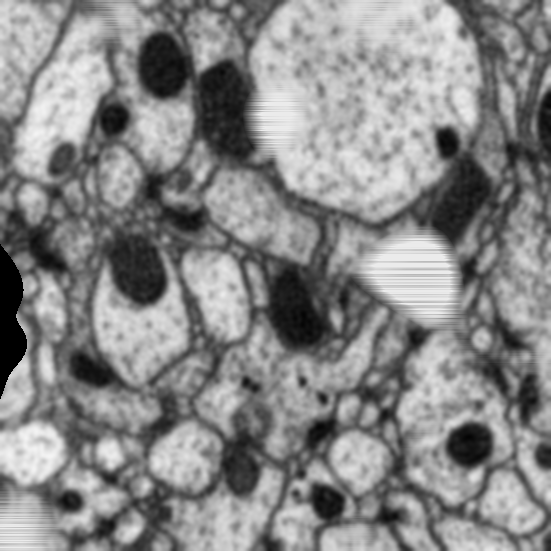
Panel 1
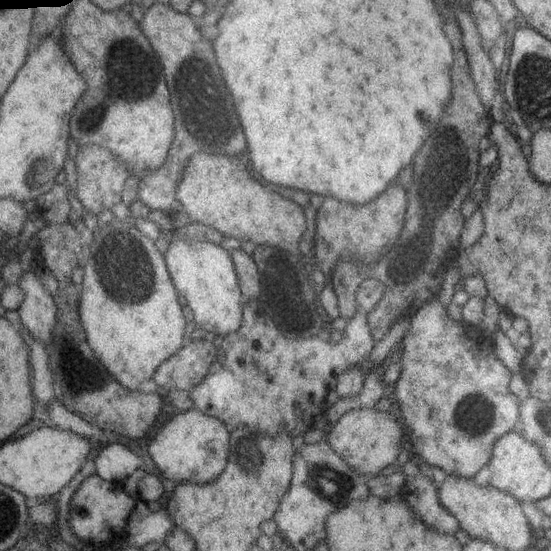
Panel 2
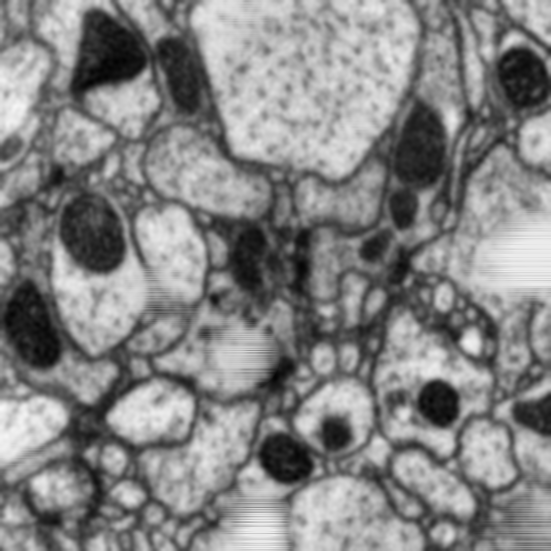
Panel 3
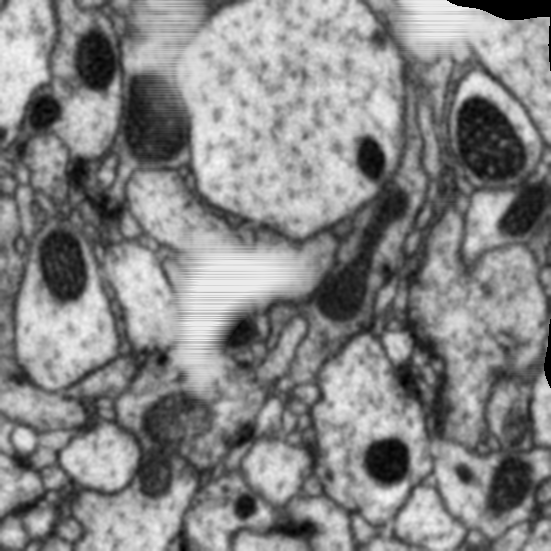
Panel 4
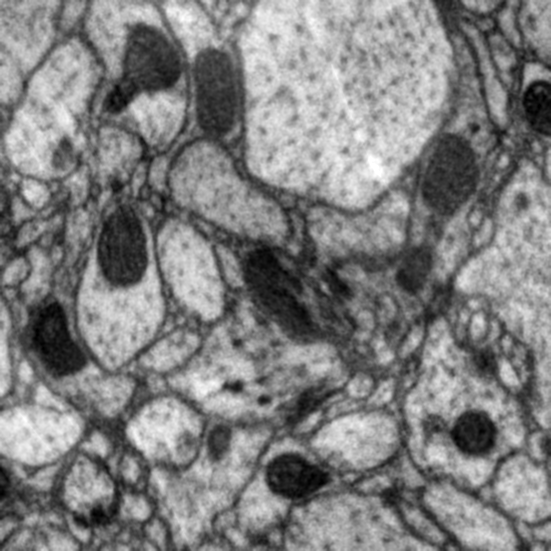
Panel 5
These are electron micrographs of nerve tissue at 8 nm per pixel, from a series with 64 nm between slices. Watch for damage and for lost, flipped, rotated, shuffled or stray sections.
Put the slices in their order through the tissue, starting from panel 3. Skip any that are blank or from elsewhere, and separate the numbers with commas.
3, 5, 2, 1, 4

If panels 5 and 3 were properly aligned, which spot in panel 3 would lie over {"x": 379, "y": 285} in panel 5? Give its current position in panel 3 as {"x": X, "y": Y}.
{"x": 341, "y": 259}

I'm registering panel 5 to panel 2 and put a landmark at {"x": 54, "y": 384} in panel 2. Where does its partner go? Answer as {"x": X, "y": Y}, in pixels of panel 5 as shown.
{"x": 36, "y": 363}

